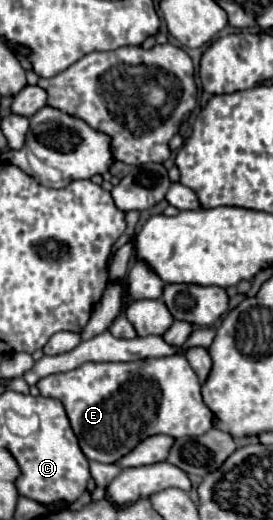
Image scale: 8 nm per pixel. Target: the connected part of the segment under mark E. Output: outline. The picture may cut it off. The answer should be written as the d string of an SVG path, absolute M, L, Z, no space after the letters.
M183 353L131 363L83 363L75 371L49 375L37 383L43 397L59 399L87 459L117 463L151 435L197 437L211 429L211 411L201 399L201 383Z

